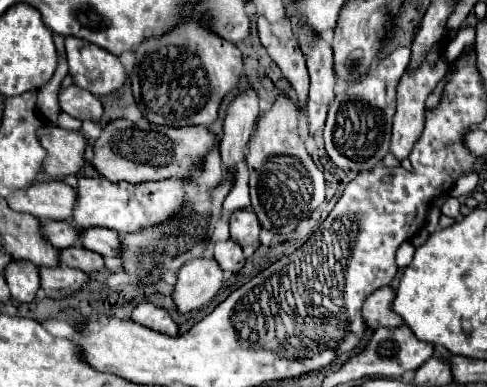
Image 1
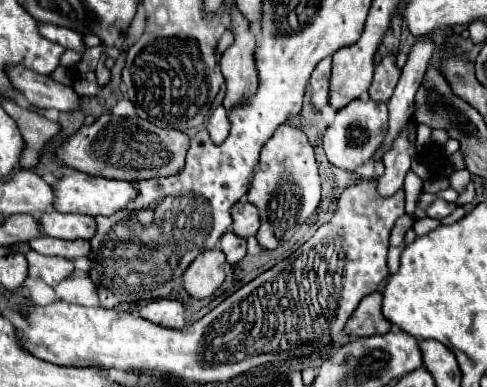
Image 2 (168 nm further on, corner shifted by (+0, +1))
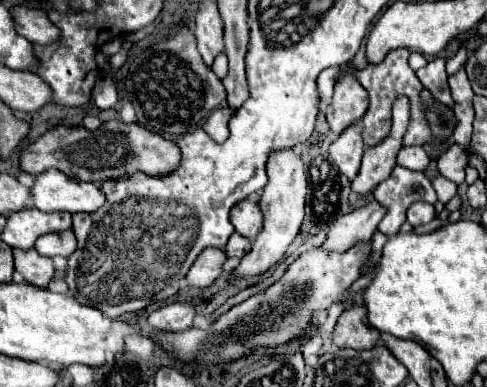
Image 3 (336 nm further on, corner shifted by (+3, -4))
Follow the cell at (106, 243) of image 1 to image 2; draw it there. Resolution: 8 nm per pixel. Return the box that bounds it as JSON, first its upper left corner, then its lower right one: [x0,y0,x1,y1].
[39,210,97,240]

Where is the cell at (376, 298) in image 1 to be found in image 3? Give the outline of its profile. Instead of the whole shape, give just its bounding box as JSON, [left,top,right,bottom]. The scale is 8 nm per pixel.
[332,307,380,351]

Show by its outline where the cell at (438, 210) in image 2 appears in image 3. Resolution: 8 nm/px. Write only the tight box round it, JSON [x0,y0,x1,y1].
[406,201,434,227]

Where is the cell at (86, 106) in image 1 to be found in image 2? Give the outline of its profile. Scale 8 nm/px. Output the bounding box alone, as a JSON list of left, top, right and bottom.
[7,66,81,112]

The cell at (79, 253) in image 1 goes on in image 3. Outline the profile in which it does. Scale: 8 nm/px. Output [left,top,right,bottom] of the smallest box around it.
[36,229,76,257]

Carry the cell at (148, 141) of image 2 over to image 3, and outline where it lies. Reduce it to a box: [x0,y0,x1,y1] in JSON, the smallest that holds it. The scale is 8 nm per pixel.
[20,121,180,183]

